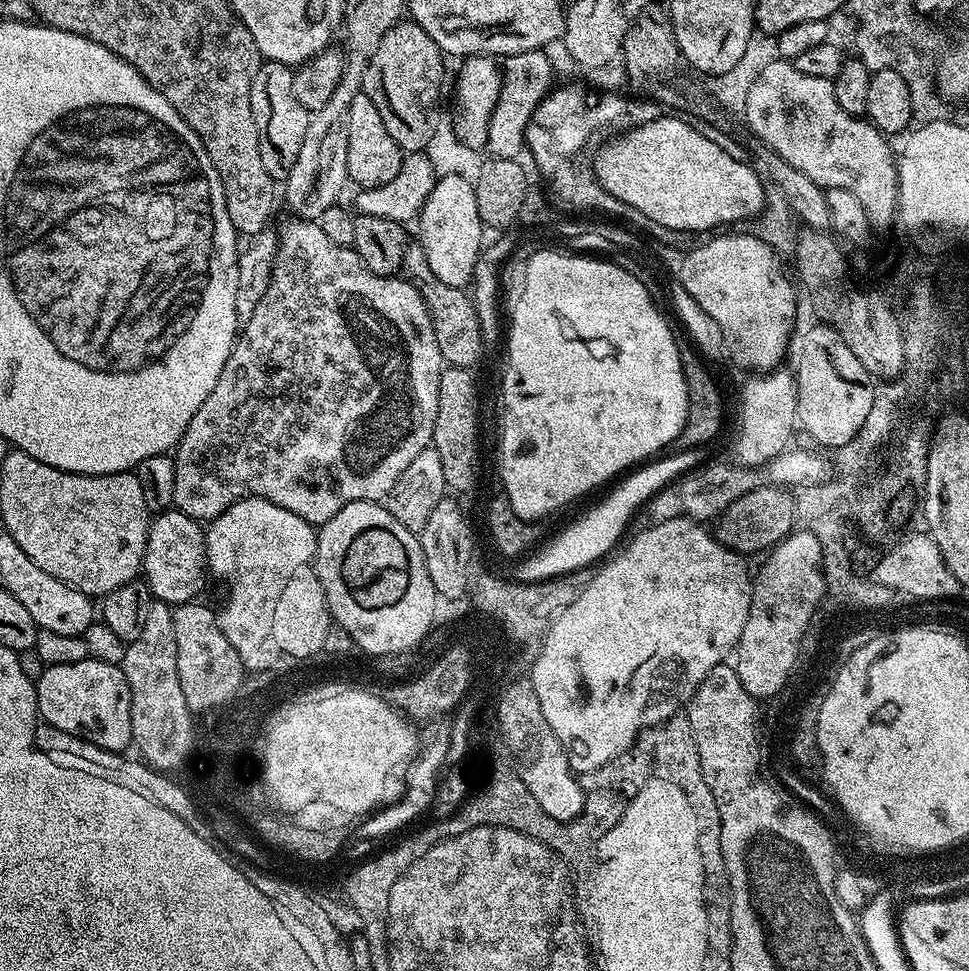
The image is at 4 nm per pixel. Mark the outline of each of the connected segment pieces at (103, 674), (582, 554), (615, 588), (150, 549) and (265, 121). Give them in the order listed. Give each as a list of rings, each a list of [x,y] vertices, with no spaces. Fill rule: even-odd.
[[[89,658],[82,662],[70,662],[70,666],[47,666],[44,669],[42,678],[38,678],[34,683],[36,686],[36,710],[39,719],[43,721],[43,723],[54,726],[58,730],[66,730],[66,734],[74,734],[86,742],[94,742],[94,746],[105,748],[107,752],[123,753],[125,749],[127,749],[124,747],[129,747],[129,745],[132,744],[132,731],[130,730],[130,686],[124,677],[124,669],[119,663],[107,664],[104,660]]]
[[[697,448],[674,452],[671,453],[672,456],[665,455],[653,459],[627,473],[616,482],[618,483],[616,488],[594,505],[585,516],[580,516],[577,520],[573,519],[569,530],[556,539],[555,543],[546,546],[546,550],[541,550],[540,555],[536,555],[535,559],[519,567],[518,576],[529,577],[532,580],[552,580],[556,576],[564,576],[579,568],[595,565],[597,563],[595,560],[603,561],[621,543],[620,535],[627,530],[628,523],[631,522],[636,510],[639,507],[641,509],[661,489],[668,487],[687,472],[701,465],[704,460],[702,453],[703,451]]]
[[[688,516],[670,518],[661,524],[649,523],[647,527],[642,529],[628,545],[625,543],[603,565],[605,568],[601,567],[597,571],[590,586],[586,586],[586,590],[578,594],[574,603],[548,625],[548,631],[544,633],[544,645],[540,656],[530,669],[530,679],[537,692],[538,700],[541,702],[542,714],[549,723],[549,730],[556,735],[558,742],[568,753],[570,766],[577,774],[598,770],[605,766],[606,762],[627,752],[640,736],[640,732],[667,723],[676,712],[681,711],[696,693],[700,683],[736,652],[747,615],[750,614],[754,576],[752,572],[748,573],[748,564],[744,561],[747,559],[741,553],[727,548],[709,529],[708,532],[704,529],[707,527],[701,521],[692,520]]]
[[[164,510],[148,525],[142,580],[163,604],[175,606],[195,601],[206,576],[206,536],[201,521],[175,510]]]
[[[270,60],[261,63],[250,86],[250,110],[254,126],[258,126],[262,166],[266,166],[266,170],[276,182],[283,181],[290,174],[290,170],[294,170],[298,150],[302,150],[302,138],[306,138],[306,126],[310,115],[294,94],[292,73],[293,69],[289,65]]]

